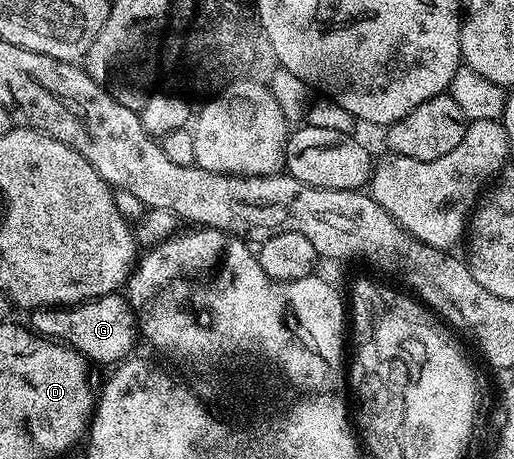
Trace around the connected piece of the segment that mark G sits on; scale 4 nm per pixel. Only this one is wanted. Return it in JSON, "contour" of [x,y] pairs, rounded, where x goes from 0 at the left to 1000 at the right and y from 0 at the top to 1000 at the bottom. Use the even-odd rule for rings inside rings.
{"contour":[[[235,641],[191,645],[185,654],[167,654],[163,662],[76,671],[62,688],[60,712],[72,730],[132,749],[183,795],[220,797],[245,782],[257,769],[251,765],[259,758],[259,739],[270,732],[259,671]]]}

